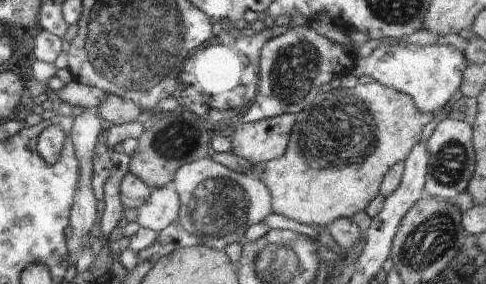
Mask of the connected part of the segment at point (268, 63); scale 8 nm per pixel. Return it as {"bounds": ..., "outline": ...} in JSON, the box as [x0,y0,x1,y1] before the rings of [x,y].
{"bounds":[224,26,357,123],"outline":[[[289,26],[286,33],[269,40],[261,50],[256,97],[247,100],[233,96],[228,108],[236,109],[224,110],[224,116],[232,118],[243,114],[245,123],[255,123],[281,114],[296,115],[312,105],[322,85],[354,73],[356,61],[357,57],[352,52],[346,51],[343,45],[332,43],[311,26]]]}

